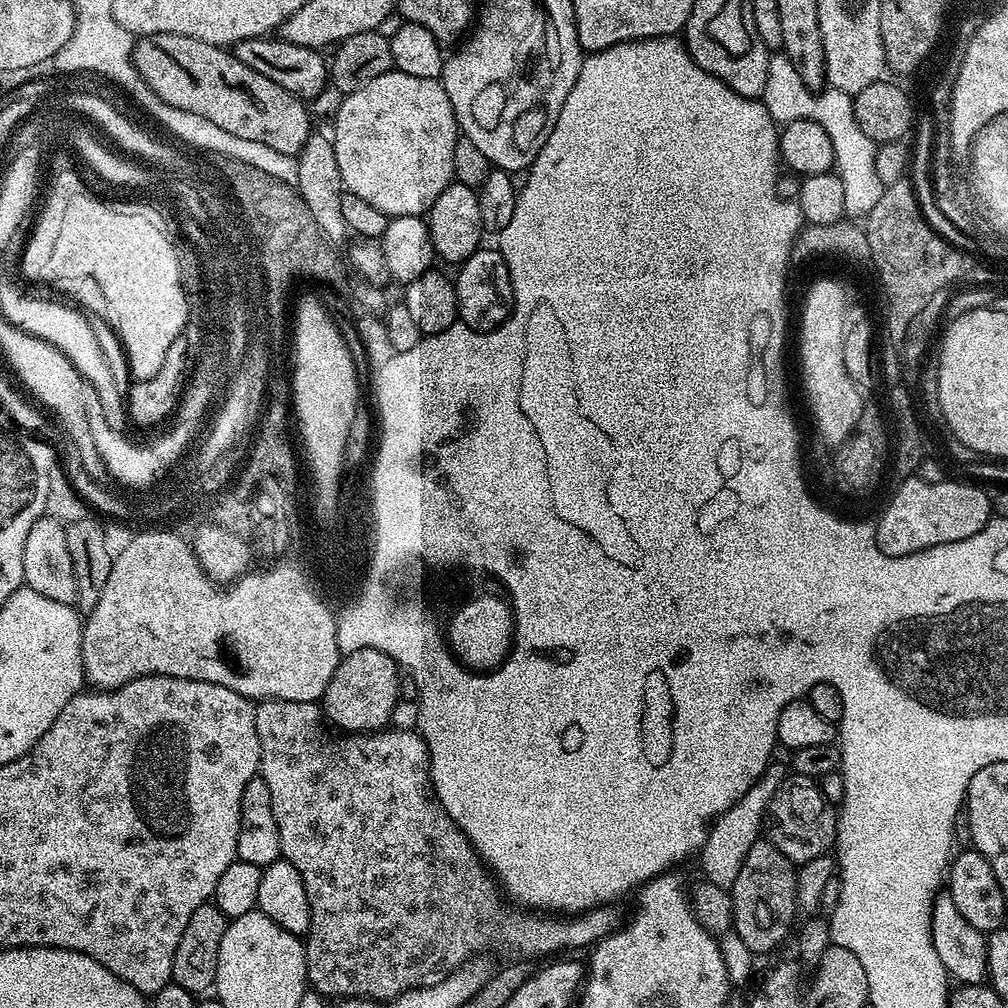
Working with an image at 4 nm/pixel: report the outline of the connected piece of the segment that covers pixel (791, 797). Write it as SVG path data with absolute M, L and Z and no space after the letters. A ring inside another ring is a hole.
M788 774L781 784L779 781L775 785L762 832L775 848L799 866L810 862L810 858L825 855L835 845L837 819L837 809L829 804L813 777Z

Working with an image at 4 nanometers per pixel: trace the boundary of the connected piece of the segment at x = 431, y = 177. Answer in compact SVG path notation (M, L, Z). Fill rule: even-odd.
M395 70L382 74L378 78L374 78L374 82L366 82L366 86L362 86L362 90L354 90L345 95L342 106L336 115L334 127L336 129L330 132L330 139L333 144L334 155L338 160L343 187L350 194L358 194L358 198L370 202L370 206L382 210L382 214L386 214L390 218L394 216L424 216L434 206L438 194L442 194L442 190L446 190L448 185L453 183L454 146L458 139L458 125L454 106L450 106L450 98L446 98L446 90L439 80L414 78L414 74L402 74Z

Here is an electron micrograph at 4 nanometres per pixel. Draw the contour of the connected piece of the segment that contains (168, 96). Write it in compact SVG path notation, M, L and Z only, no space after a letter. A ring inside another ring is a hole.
M182 34L142 36L133 43L132 62L140 79L147 84L159 103L178 106L178 110L190 110L201 118L210 118L210 122L222 126L222 130L237 138L263 142L266 146L274 146L274 150L282 154L298 157L308 137L314 132L314 117L305 101L290 94L290 90L282 90L278 82L270 82L266 74L258 74L246 66L246 62L238 62L236 55L221 45L198 42L198 38L186 38Z

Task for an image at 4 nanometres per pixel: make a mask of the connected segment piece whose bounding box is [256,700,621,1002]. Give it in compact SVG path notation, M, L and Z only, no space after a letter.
M261 700L256 704L256 733L260 743L259 779L270 786L270 806L274 806L274 822L278 822L280 855L292 863L294 870L302 874L306 886L306 898L310 902L310 926L306 933L308 953L308 983L311 991L325 998L363 998L387 1002L415 988L429 988L442 982L451 972L459 972L469 963L471 956L483 952L497 952L504 958L541 958L551 952L564 954L567 948L584 948L595 945L621 923L620 904L601 904L590 912L579 914L541 914L536 910L521 910L506 899L497 877L488 871L483 860L472 849L472 844L462 830L452 821L450 814L437 798L430 774L428 744L419 731L406 731L389 727L387 730L367 734L348 734L345 740L324 740L320 729L322 708L319 703L290 702L289 700Z

